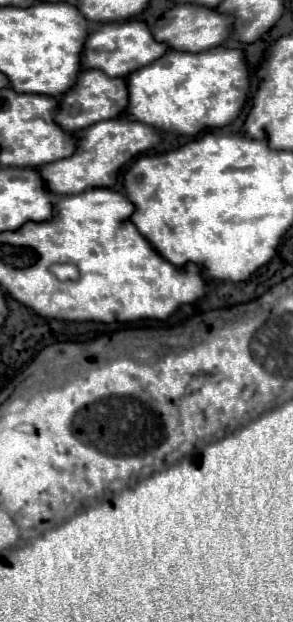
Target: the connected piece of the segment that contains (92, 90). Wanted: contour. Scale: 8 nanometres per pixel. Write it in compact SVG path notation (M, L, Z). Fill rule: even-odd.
M84 70L80 72L74 88L70 88L54 108L54 122L66 132L80 132L96 122L112 120L120 116L128 102L126 82L120 78L108 78L102 70Z

